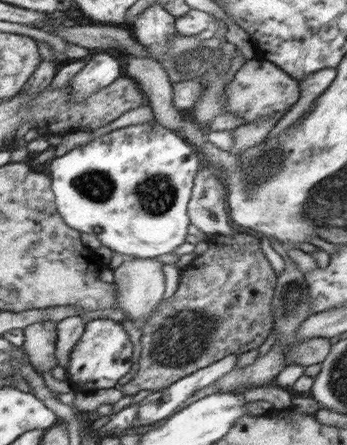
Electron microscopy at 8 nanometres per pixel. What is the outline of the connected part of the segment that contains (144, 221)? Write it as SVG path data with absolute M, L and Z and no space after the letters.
M156 120L115 129L97 137L87 146L53 158L51 178L58 212L71 228L96 234L100 242L125 258L155 258L171 254L187 242L187 200L191 182L199 168L199 158L183 136Z

